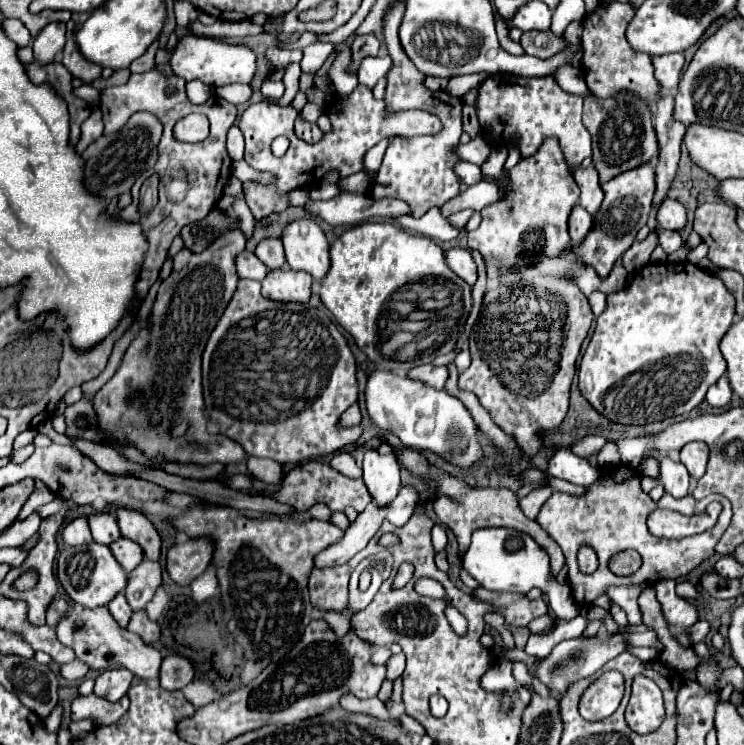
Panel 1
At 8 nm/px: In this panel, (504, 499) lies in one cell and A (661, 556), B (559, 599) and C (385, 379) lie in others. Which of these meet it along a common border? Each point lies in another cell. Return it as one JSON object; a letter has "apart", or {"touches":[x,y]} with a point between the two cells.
{"A":{"touches":[552,538]},"B":{"touches":[519,531]},"C":{"touches":[407,446]}}

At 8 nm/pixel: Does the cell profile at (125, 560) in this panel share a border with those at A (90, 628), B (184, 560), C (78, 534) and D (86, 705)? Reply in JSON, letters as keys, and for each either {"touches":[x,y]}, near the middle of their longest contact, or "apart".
{"A":"apart","B":"apart","C":"apart","D":"apart"}

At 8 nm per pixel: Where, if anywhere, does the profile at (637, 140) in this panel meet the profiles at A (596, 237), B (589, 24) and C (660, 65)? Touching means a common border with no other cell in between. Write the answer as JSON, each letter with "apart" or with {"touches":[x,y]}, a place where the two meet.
{"A":{"touches":[627,170]},"B":{"touches":[617,92]},"C":"apart"}

